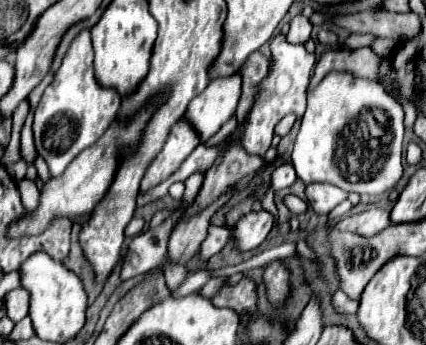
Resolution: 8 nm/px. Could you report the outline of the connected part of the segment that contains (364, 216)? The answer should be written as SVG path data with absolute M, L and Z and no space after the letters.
M372 207L364 213L358 215L348 215L336 223L334 229L338 231L348 231L348 233L358 233L362 237L372 237L374 233L380 233L390 225L390 213L386 209Z

